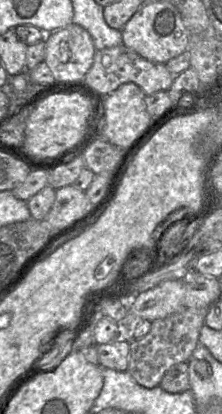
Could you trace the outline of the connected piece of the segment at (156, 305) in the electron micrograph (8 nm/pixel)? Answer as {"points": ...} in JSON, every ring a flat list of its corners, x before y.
{"points":[[166,280,156,287,134,295,128,314,117,322,118,337,131,342,134,330,142,320,151,322,178,312,183,307,185,287,182,280]]}

